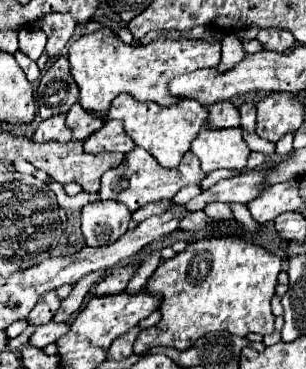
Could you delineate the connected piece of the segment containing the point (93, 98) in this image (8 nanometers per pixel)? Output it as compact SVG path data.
M100 27L90 35L82 35L68 47L70 73L80 89L80 105L94 113L106 115L112 99L120 93L130 93L140 101L154 101L160 105L172 105L180 101L166 91L168 81L184 71L196 71L202 67L216 67L220 63L220 43L204 43L192 39L156 39L148 45L124 45L110 27Z

